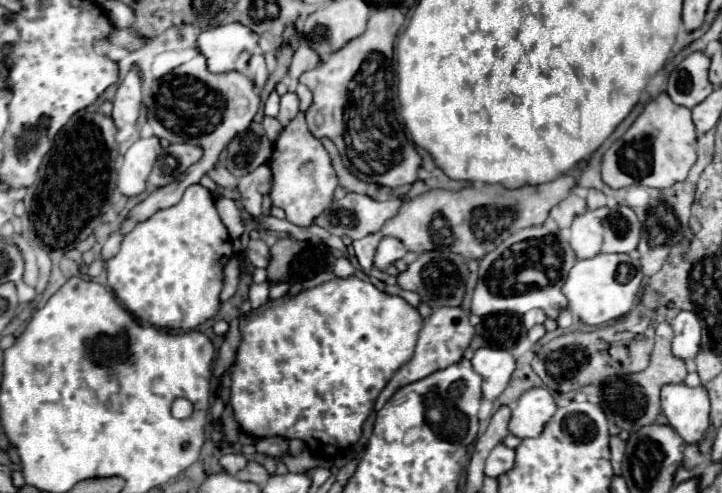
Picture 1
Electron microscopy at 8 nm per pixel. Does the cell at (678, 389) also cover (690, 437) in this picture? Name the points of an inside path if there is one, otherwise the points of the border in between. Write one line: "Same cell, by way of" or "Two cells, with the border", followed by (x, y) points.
Same cell, by way of (690, 433)

